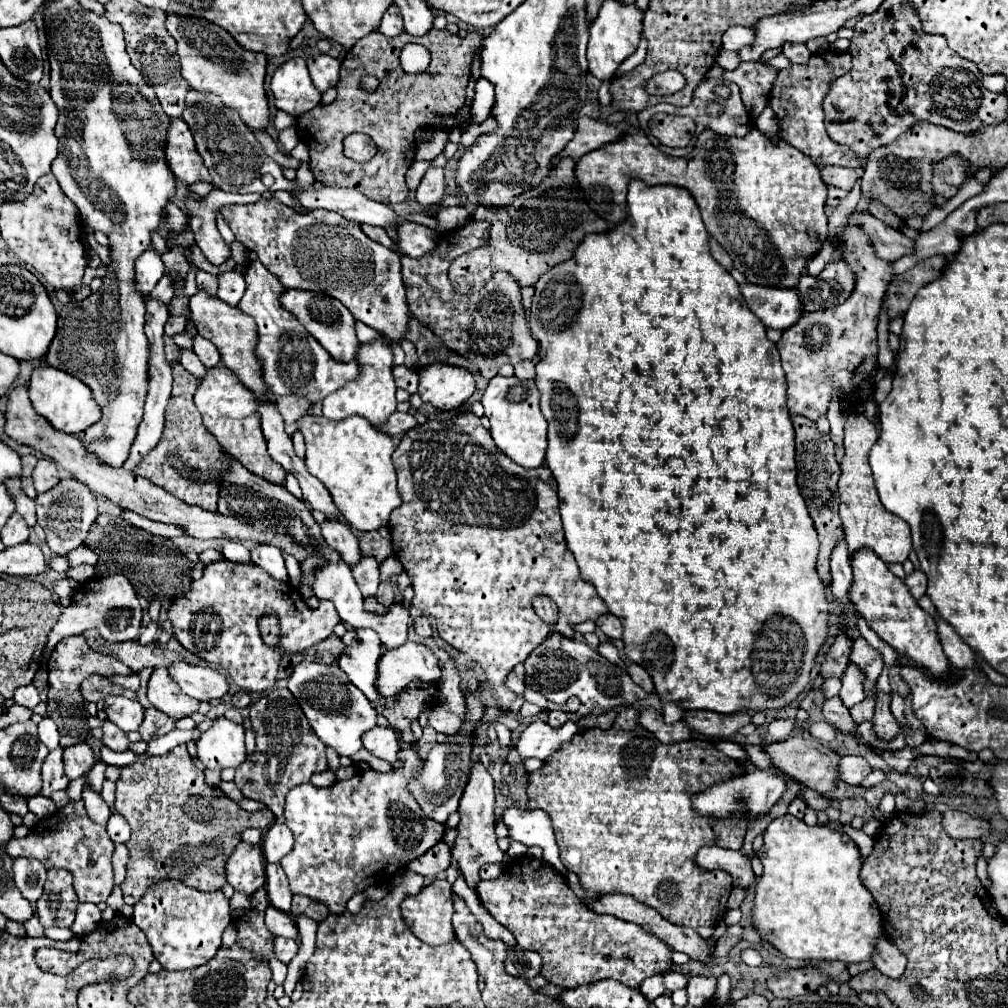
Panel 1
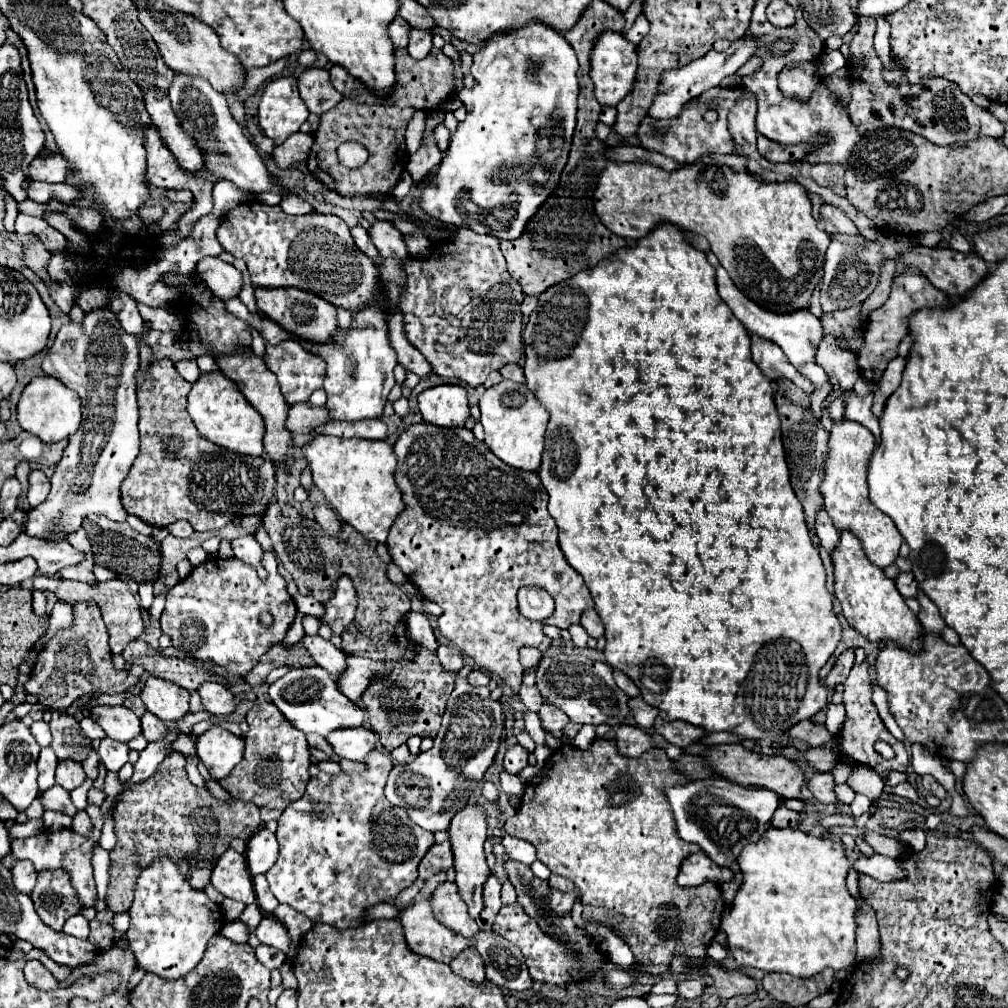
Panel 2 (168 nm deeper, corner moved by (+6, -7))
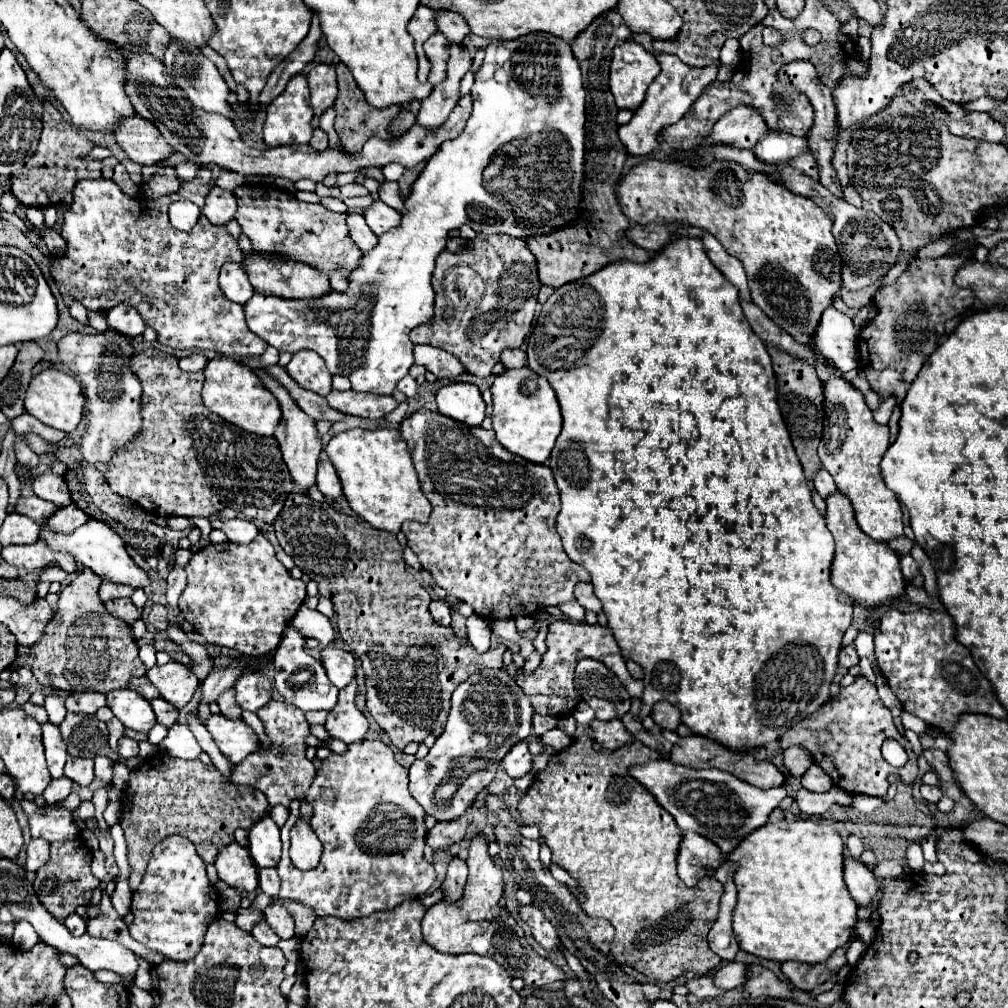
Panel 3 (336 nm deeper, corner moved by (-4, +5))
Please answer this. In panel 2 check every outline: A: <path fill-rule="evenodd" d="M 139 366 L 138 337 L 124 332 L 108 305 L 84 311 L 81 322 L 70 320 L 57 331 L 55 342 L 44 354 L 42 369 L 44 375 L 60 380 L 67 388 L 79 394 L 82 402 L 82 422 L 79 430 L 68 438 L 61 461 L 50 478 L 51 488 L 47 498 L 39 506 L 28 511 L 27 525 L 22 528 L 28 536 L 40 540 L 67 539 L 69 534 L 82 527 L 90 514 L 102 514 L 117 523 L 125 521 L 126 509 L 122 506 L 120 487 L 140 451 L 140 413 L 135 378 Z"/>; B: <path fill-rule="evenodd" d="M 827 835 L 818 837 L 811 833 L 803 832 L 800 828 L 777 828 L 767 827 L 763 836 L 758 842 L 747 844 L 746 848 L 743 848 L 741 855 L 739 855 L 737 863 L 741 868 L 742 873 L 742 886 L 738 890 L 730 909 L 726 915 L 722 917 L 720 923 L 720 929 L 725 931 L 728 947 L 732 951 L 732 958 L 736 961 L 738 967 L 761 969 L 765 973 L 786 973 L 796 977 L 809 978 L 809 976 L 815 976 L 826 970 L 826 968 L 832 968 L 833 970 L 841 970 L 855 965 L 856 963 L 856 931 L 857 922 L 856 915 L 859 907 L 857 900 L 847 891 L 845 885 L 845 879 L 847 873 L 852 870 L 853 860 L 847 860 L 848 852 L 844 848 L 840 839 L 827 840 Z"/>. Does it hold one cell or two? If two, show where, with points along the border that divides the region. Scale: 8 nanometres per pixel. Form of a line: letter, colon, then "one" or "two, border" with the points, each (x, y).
A: one
B: one

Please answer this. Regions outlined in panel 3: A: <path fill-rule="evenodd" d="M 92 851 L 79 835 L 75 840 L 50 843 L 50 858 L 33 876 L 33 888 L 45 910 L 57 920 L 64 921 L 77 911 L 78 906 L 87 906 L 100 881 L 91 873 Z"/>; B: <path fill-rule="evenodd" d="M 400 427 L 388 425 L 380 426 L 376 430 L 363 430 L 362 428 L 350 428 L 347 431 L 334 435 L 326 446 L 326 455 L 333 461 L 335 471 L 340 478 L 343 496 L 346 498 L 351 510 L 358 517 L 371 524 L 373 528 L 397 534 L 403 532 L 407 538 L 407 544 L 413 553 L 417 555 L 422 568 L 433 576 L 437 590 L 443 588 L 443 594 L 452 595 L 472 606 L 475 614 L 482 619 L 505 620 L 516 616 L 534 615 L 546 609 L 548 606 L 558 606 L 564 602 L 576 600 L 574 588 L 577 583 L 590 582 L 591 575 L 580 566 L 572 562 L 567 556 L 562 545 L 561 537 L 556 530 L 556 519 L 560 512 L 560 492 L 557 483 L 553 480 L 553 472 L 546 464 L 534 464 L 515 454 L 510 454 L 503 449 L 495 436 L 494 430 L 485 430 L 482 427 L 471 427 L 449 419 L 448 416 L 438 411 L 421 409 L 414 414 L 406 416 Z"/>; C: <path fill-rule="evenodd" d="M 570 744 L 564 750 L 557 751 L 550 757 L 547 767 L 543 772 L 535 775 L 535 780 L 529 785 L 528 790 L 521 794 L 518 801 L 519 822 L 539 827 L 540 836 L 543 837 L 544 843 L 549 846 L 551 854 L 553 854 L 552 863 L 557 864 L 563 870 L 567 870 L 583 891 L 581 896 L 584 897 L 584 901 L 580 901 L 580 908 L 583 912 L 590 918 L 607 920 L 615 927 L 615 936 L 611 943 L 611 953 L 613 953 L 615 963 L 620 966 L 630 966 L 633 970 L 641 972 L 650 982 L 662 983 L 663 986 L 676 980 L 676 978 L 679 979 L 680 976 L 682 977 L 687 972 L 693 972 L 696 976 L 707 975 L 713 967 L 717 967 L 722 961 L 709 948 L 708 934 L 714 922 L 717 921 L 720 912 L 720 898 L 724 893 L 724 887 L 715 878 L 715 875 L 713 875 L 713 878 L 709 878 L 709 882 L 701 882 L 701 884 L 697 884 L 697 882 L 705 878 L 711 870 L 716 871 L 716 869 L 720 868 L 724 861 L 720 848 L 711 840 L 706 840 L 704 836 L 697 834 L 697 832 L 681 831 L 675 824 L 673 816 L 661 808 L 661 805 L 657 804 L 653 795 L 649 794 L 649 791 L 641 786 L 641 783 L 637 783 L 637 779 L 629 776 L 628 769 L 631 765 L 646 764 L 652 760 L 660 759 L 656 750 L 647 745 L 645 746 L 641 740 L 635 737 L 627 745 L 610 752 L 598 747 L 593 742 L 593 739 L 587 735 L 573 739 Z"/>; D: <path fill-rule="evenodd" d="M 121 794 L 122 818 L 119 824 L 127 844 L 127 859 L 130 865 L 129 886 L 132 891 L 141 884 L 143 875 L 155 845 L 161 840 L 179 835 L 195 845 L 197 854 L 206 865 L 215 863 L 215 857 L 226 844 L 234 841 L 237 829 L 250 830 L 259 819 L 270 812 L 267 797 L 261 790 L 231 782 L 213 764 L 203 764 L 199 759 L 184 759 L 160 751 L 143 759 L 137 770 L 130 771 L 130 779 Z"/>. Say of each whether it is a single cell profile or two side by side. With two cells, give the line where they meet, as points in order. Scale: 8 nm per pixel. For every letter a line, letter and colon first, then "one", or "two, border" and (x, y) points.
A: one
B: two, border (400, 427), (419, 485), (431, 507), (424, 523), (407, 520), (400, 530)
C: two, border (682, 831), (676, 852), (676, 873), (687, 885), (693, 886), (696, 884)
D: one

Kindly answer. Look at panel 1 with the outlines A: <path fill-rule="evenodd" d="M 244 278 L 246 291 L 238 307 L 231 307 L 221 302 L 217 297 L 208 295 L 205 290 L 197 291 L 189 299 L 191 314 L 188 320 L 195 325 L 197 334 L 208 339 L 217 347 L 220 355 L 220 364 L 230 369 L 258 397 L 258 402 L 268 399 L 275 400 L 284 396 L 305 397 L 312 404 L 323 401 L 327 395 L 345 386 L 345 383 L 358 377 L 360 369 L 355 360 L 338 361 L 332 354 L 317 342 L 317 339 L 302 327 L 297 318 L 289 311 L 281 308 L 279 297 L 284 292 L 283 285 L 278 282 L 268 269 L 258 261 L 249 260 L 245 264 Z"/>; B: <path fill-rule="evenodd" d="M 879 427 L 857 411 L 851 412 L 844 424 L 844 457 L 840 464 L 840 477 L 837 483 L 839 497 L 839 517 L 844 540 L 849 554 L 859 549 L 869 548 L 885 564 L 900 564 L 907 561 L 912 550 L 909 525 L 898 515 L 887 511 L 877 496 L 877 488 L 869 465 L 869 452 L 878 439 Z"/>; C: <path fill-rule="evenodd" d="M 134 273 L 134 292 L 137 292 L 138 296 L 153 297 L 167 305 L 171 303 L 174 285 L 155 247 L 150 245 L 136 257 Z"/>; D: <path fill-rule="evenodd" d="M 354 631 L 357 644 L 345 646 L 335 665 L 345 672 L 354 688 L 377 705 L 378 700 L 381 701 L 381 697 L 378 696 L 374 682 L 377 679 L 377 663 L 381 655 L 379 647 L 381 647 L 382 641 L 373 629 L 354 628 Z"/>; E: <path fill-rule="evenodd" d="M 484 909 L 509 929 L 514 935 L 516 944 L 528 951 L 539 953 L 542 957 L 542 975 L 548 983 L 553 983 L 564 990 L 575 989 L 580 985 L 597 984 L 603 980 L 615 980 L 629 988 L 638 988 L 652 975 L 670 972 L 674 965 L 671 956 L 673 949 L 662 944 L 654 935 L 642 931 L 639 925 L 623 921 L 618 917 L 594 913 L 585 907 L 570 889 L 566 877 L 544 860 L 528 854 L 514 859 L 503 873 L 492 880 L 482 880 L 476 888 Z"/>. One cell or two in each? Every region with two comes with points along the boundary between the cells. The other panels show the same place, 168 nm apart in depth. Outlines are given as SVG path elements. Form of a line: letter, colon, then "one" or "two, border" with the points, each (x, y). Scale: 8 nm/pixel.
A: two, border (237, 308), (249, 315), (257, 327), (255, 351), (271, 398)
B: one
C: two, border (166, 272), (158, 280), (150, 292), (150, 296)
D: one
E: one

